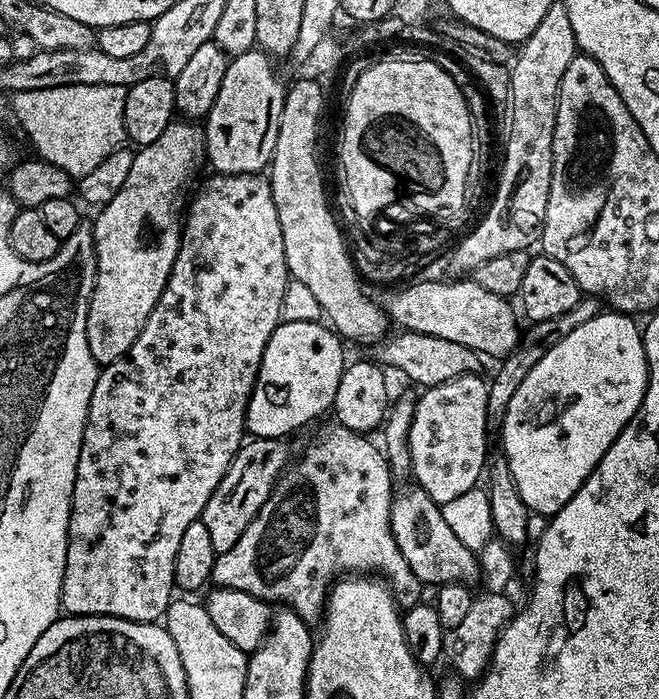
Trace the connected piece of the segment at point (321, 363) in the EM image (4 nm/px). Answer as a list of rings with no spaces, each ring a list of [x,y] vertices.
[[[283,321],[270,334],[254,390],[246,410],[246,428],[261,440],[288,438],[303,424],[316,420],[331,409],[338,382],[346,367],[341,337],[327,323]]]

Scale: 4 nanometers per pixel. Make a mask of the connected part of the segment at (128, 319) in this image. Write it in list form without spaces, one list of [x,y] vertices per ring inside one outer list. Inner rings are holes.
[[[177,119],[168,124],[166,130],[162,130],[162,138],[154,138],[154,142],[143,145],[135,153],[126,182],[114,198],[95,213],[96,220],[93,219],[91,225],[96,243],[97,276],[86,314],[86,342],[97,365],[115,362],[119,356],[126,354],[126,350],[130,350],[130,346],[134,346],[138,334],[142,334],[142,326],[146,326],[146,318],[150,318],[170,278],[174,258],[178,258],[188,187],[191,186],[200,163],[203,165],[205,160],[203,127],[190,120]]]

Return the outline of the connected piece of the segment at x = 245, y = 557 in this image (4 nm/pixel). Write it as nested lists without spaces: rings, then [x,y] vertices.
[[[332,422],[329,428],[322,429],[313,438],[312,445],[297,460],[295,457],[294,462],[289,463],[288,467],[284,469],[284,474],[274,486],[270,498],[266,498],[266,502],[259,514],[254,518],[254,522],[250,522],[250,526],[246,526],[242,538],[238,538],[238,542],[233,548],[217,555],[216,565],[212,567],[211,583],[221,588],[242,590],[246,594],[258,597],[260,600],[269,602],[277,600],[277,605],[291,608],[305,622],[319,621],[323,617],[324,609],[328,602],[328,593],[334,581],[341,574],[375,574],[386,581],[388,587],[392,590],[392,595],[396,597],[397,605],[401,609],[407,610],[414,607],[415,604],[419,604],[420,579],[414,574],[414,570],[410,570],[410,565],[406,563],[406,558],[402,558],[402,554],[398,550],[398,542],[394,542],[394,534],[390,526],[390,506],[394,495],[392,470],[388,467],[388,460],[384,457],[383,451],[377,445],[375,448],[368,440],[371,439],[367,435],[351,432],[346,426],[342,426],[338,422]]]

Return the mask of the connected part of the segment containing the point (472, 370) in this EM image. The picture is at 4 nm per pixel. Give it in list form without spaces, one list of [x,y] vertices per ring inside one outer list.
[[[400,330],[397,333],[397,336],[389,335],[379,345],[379,363],[384,366],[393,364],[406,379],[420,384],[421,389],[433,388],[442,382],[450,382],[459,376],[471,376],[481,371],[481,353],[475,352],[470,346],[462,346],[462,342],[450,342],[450,338],[438,338],[425,332]]]

